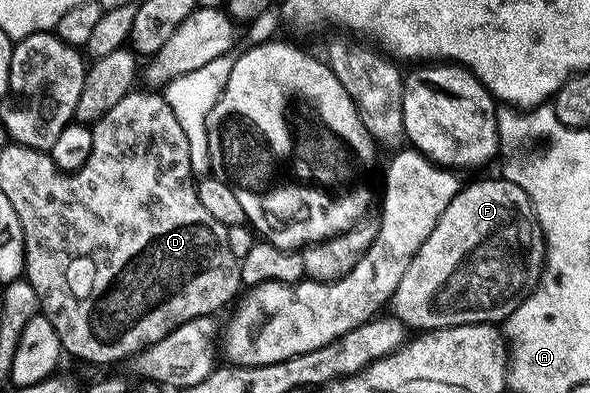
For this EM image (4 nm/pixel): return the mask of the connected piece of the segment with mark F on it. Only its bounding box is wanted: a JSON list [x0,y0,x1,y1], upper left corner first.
[388,177,546,332]

